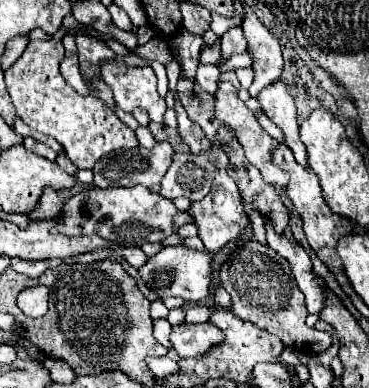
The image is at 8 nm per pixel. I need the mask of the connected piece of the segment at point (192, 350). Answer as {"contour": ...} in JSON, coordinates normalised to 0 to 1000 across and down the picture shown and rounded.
{"contour":[[[485,835],[466,840],[461,881],[491,923],[523,923],[556,912],[572,892],[593,887],[604,861],[572,835]]]}

